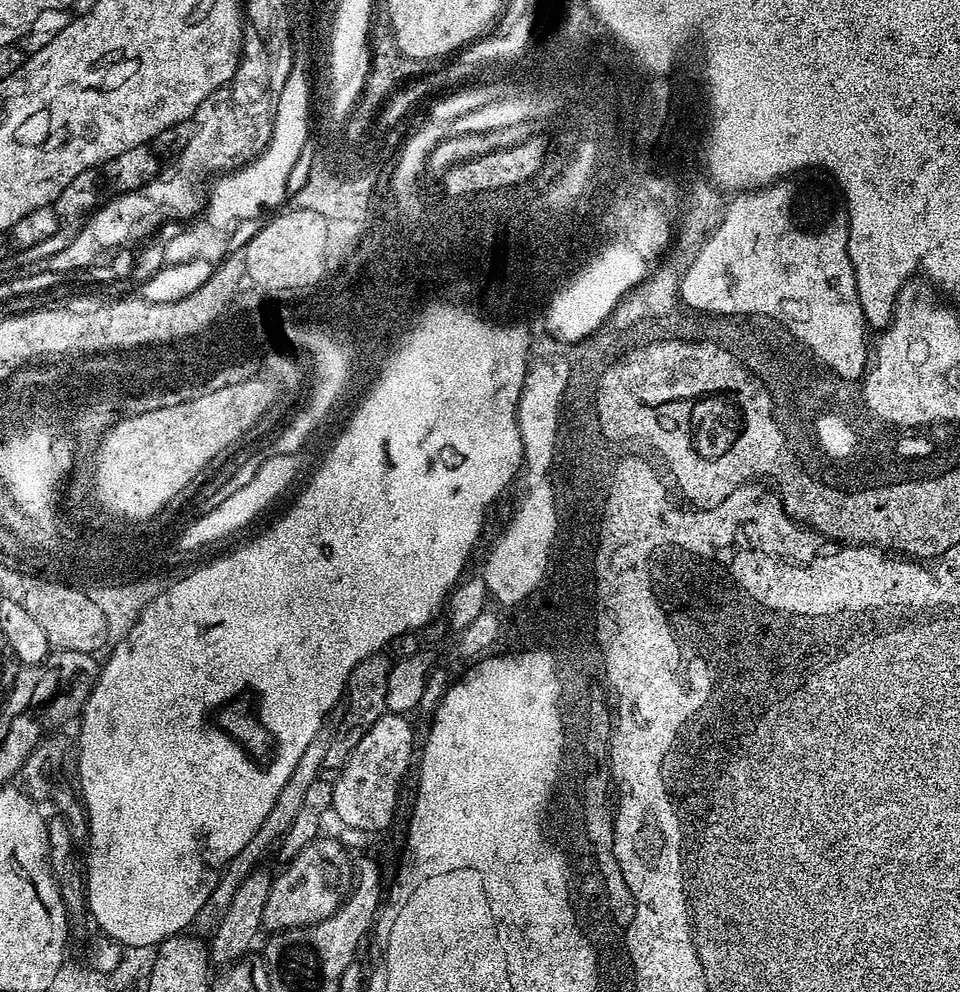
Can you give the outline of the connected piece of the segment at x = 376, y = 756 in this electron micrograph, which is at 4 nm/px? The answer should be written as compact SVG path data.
M385 714L364 732L362 742L354 746L344 767L339 769L333 788L332 808L338 810L339 817L348 830L357 828L360 832L383 833L392 809L396 782L408 761L409 743L414 732L408 725L407 715Z

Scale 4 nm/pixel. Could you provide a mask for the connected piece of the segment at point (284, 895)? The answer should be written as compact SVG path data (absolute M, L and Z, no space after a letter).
M314 839L283 865L284 873L273 879L270 898L266 898L264 928L269 933L317 924L343 906L354 883L354 860L352 864L342 845L340 840Z

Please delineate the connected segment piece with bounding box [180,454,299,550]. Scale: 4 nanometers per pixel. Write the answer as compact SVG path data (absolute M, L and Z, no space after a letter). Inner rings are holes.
M295 454L274 456L262 464L256 476L244 488L214 508L207 509L182 534L181 546L186 550L194 550L206 544L216 542L226 537L230 532L236 532L246 527L280 492L284 491L298 472L299 457Z

